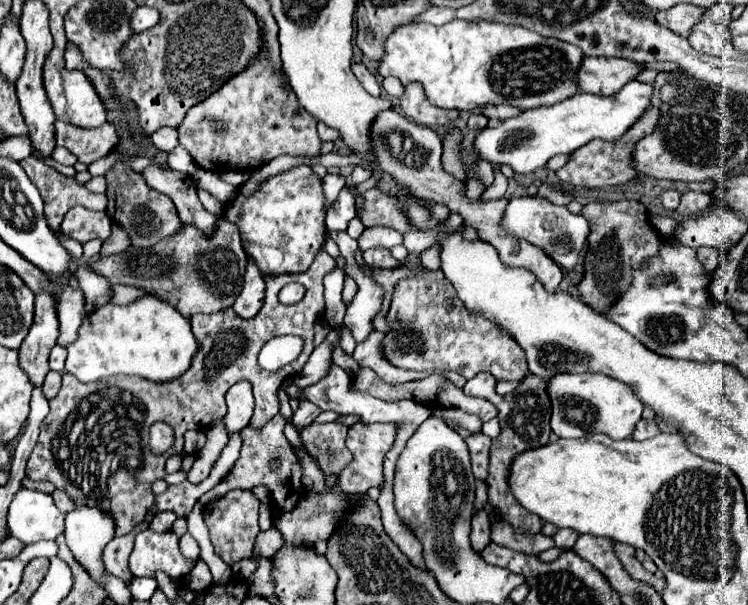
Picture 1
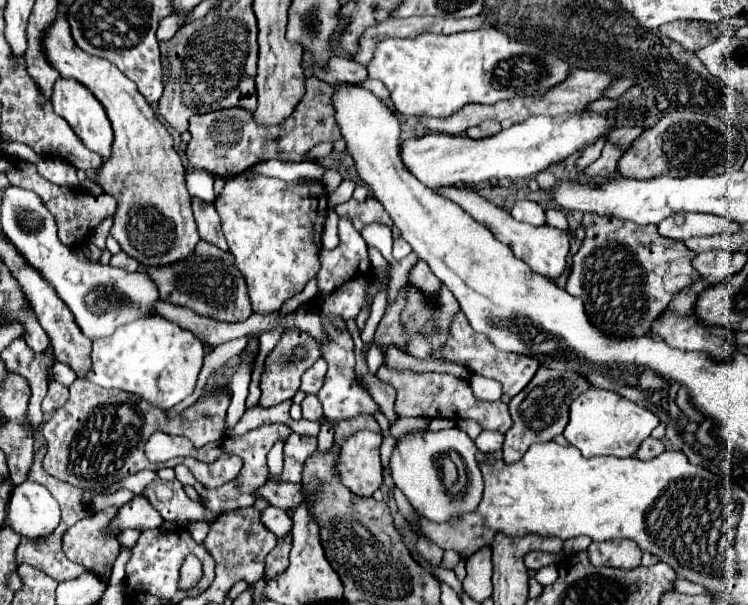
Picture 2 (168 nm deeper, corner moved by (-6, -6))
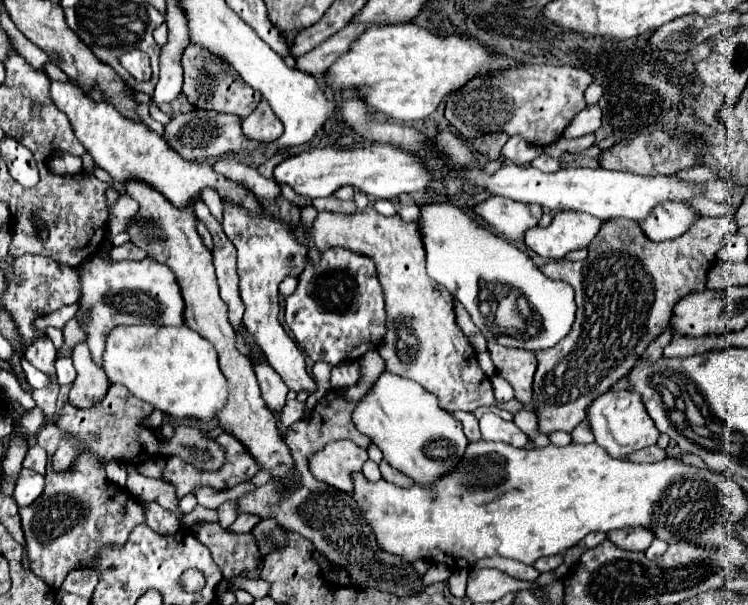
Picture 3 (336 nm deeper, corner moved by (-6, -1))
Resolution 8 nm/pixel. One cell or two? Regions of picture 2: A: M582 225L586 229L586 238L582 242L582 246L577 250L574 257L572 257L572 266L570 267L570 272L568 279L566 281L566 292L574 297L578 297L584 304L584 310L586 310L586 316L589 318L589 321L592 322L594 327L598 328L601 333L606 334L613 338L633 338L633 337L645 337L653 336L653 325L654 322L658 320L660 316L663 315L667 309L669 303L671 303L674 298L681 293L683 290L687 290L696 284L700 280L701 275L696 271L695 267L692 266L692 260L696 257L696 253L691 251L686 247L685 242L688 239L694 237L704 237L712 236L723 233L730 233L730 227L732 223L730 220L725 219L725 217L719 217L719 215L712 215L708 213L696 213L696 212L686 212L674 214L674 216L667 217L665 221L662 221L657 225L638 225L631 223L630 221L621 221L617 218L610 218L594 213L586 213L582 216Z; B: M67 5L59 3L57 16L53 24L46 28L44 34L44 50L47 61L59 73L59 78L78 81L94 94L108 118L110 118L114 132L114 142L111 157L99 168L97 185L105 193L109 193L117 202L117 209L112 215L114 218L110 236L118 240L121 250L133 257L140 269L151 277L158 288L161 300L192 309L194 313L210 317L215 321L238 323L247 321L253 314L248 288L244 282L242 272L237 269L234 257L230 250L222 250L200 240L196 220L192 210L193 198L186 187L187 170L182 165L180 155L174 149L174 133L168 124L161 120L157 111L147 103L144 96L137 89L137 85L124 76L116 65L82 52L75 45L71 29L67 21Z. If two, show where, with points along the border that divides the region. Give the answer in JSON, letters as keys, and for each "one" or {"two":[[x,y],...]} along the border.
{"A":{"two":[[657,226],[657,232],[661,236],[684,242]]},"B":{"two":[[201,240],[193,252],[181,261],[142,269]]}}

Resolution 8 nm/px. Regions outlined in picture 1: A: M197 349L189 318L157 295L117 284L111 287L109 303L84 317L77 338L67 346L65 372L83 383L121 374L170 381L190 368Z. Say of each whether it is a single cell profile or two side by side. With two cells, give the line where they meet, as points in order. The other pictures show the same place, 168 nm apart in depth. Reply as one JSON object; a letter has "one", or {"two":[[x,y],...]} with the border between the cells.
{"A":{"two":[[145,293],[125,304],[109,302]]}}

